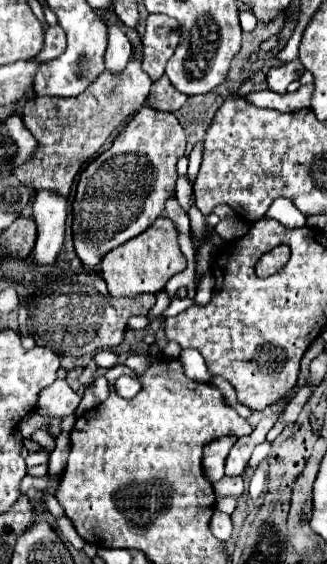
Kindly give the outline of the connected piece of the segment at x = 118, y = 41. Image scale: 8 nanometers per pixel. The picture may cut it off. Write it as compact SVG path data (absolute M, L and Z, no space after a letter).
M106 22L106 26L108 26L108 50L104 56L104 64L106 64L106 70L110 70L114 76L118 76L118 74L122 74L122 70L126 68L126 64L132 56L132 44L118 26L114 26L110 22Z

